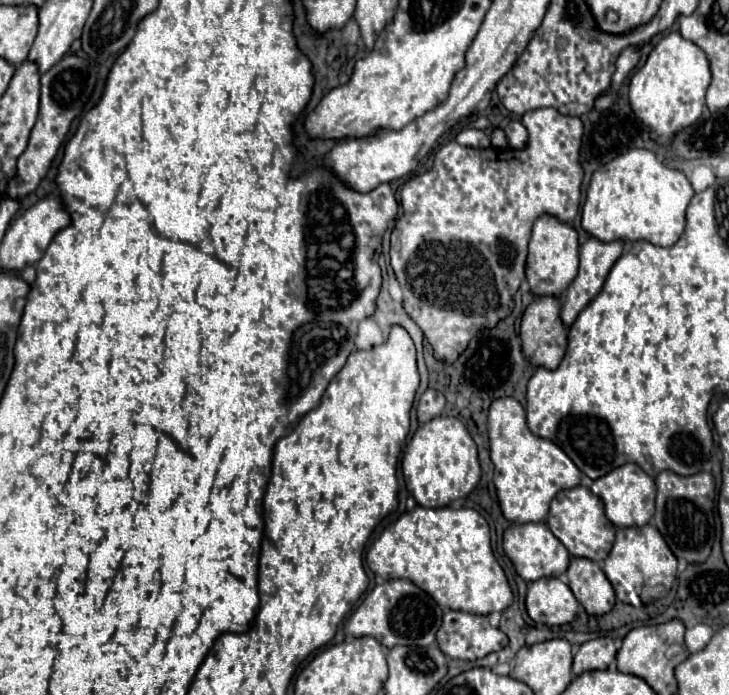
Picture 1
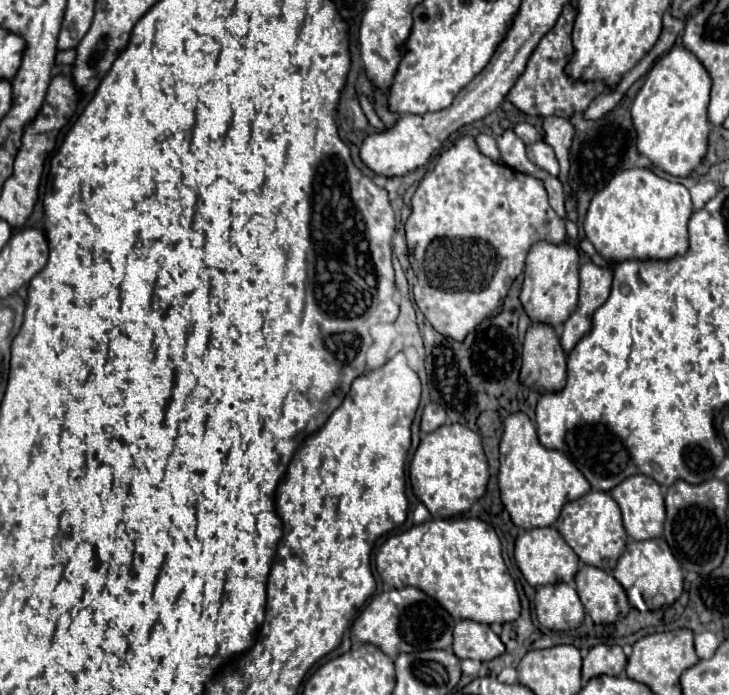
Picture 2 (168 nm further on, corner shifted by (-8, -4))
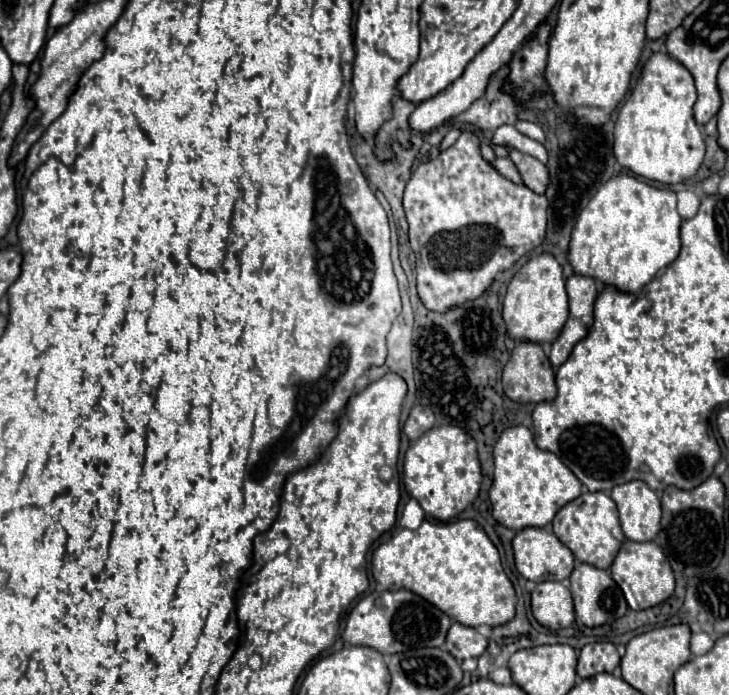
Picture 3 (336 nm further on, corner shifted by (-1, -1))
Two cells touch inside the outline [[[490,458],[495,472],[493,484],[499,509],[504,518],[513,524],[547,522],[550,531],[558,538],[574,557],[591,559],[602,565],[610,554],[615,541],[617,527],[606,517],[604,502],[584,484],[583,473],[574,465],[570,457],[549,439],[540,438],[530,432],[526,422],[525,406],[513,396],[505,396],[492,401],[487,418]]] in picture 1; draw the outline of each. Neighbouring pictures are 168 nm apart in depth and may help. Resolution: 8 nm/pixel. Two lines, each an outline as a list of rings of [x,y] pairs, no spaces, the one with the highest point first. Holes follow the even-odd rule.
[[[513,396],[492,401],[487,418],[490,458],[495,472],[493,484],[499,509],[513,524],[545,522],[550,502],[559,491],[581,485],[583,473],[570,457],[549,439],[530,432],[526,422],[525,406]]]
[[[581,483],[576,487],[559,491],[550,502],[546,522],[553,535],[569,551],[569,555],[591,559],[600,565],[610,554],[615,541],[617,527],[606,517],[604,502],[592,493],[588,484]]]

